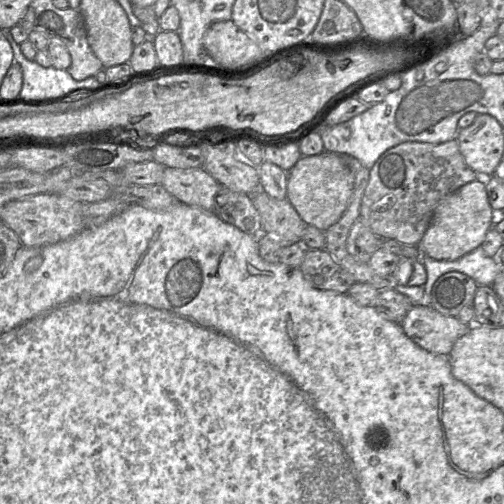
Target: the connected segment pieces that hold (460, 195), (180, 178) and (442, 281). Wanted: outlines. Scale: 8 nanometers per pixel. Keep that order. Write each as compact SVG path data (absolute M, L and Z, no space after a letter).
M476 179L439 201L430 225L417 246L425 256L435 260L457 260L482 245L497 218L498 214L489 203L485 183Z
M166 167L161 184L180 202L213 212L216 196L223 187L204 168Z
M452 271L443 274L435 282L430 305L441 314L457 317L468 305L473 305L479 285L468 275Z

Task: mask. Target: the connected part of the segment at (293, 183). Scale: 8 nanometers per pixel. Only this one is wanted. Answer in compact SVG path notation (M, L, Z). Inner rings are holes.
M324 151L319 155L303 156L288 172L287 199L293 205L301 219L322 231L334 225L346 211L354 191L354 173L343 155Z

